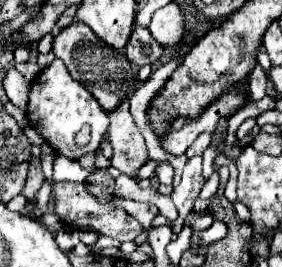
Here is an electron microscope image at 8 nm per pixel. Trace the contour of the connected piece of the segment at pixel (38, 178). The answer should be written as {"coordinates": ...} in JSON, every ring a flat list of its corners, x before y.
{"coordinates":[[32,157,32,159,30,159,30,171,28,171,26,187,24,187,24,191,22,191,22,195,28,197,28,201,30,201,32,205,36,205,36,203,34,203,34,195,38,193,38,189,42,187,42,183,44,183,44,173,42,173,42,167,40,167,40,159,38,159,38,157]]}

